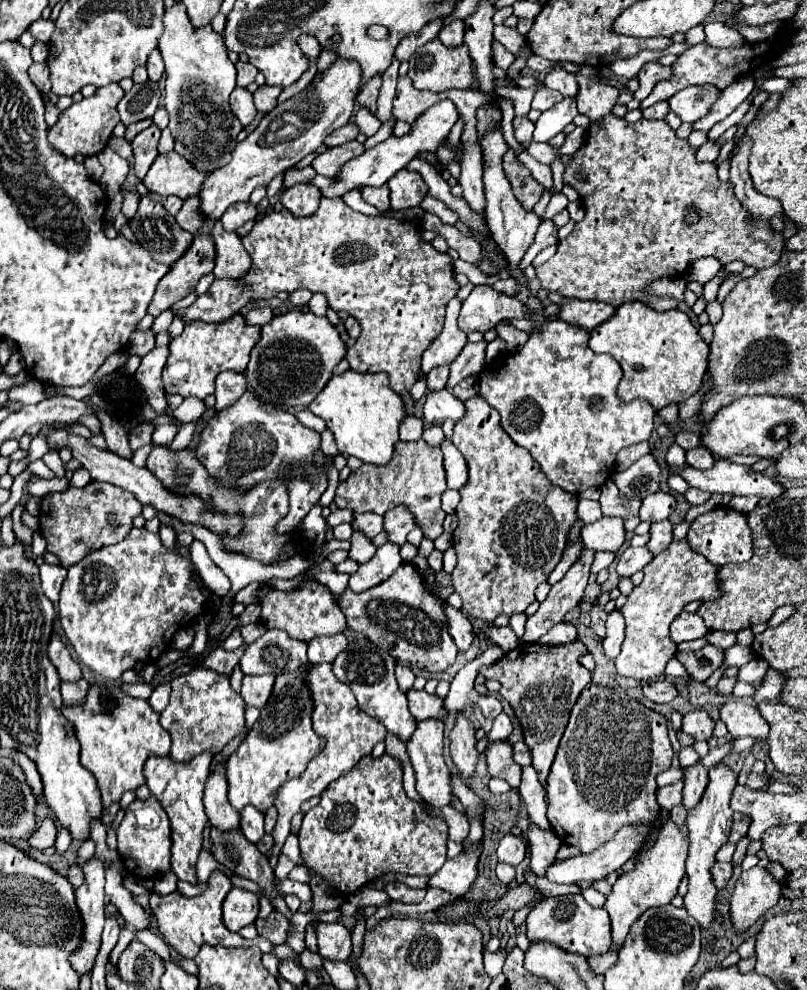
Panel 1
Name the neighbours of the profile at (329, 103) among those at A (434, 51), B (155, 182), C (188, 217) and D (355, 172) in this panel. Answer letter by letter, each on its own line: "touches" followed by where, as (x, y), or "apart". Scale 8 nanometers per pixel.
A: apart
B: touches (202, 184)
C: touches (197, 209)
D: apart

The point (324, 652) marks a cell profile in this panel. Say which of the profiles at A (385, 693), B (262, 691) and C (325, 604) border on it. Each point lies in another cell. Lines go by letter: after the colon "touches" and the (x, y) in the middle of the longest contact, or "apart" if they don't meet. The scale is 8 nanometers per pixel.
A: touches (340, 653)
B: apart
C: touches (324, 635)

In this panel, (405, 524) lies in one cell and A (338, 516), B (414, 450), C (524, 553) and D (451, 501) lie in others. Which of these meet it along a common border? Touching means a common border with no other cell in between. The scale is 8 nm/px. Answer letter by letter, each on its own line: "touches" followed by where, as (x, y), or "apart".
A: apart
B: touches (405, 509)
C: apart
D: apart

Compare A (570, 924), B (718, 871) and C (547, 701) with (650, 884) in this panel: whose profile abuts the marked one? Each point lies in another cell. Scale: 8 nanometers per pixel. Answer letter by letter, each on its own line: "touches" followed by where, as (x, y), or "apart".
A: touches (611, 926)
B: apart
C: apart

